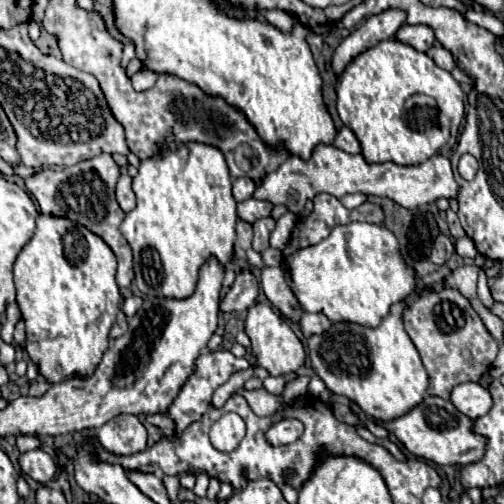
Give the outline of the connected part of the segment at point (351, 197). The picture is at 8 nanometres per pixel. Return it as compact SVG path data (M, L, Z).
M362 193L348 194L340 199L341 203L348 209L354 209L366 202L367 197Z

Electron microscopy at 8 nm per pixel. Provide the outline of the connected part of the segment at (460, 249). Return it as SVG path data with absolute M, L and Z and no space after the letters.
M464 236L456 240L455 243L455 251L458 255L472 259L477 256L478 251L474 245L474 242L468 236Z

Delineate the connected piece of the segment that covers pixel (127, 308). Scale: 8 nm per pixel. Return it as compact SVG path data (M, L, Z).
M131 296L124 300L122 311L126 316L133 316L142 307L143 300L137 296Z

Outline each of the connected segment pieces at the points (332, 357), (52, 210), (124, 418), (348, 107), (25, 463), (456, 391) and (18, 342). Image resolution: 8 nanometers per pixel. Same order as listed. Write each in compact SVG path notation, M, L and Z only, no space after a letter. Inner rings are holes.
M408 299L394 303L388 317L376 329L356 323L332 323L328 333L322 333L322 339L318 339L318 335L306 337L308 357L316 377L320 377L330 391L346 395L358 403L366 415L380 421L408 413L424 399L428 387L428 373L402 323L406 303Z
M102 153L100 157L82 161L74 167L64 167L60 171L42 169L42 171L30 175L28 179L24 179L24 183L26 183L26 189L38 199L42 213L68 217L68 219L88 227L92 233L100 235L118 259L118 275L116 275L118 287L128 287L134 279L134 273L132 273L130 245L118 229L124 219L124 211L120 209L120 205L116 203L116 197L114 197L114 185L118 181L118 175L120 175L120 169L114 163L114 159L108 153Z
M118 415L96 431L98 443L112 455L134 455L146 449L146 429L136 415Z
M396 37L380 41L356 55L346 69L336 75L336 95L338 115L358 137L368 163L394 161L398 165L418 165L456 141L464 117L464 91L458 81L440 69L432 57ZM418 95L432 99L420 99L420 103L416 99L414 103L410 97Z
M34 449L34 451L22 453L20 469L26 475L30 475L34 481L42 483L42 485L48 485L54 479L54 475L56 475L54 459L48 453L44 453L42 449Z
M462 383L452 389L450 401L470 419L478 419L492 407L492 397L478 383Z
M20 317L16 327L14 327L14 339L12 339L12 347L20 347L24 349L24 341L26 341L26 329L24 329L24 319Z

